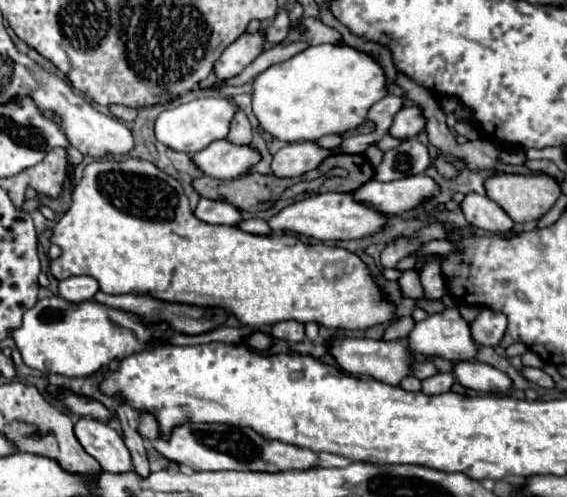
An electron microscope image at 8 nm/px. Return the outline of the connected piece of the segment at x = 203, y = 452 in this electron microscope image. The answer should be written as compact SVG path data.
M140 414L138 430L154 448L176 464L184 464L196 472L208 470L252 470L252 472L282 472L282 470L310 470L318 466L318 456L312 450L296 448L280 440L268 440L250 428L232 428L224 424L182 424L174 428L170 440L162 440L160 426L152 414Z

